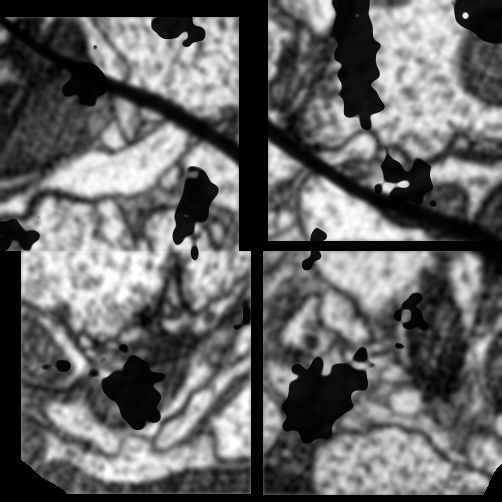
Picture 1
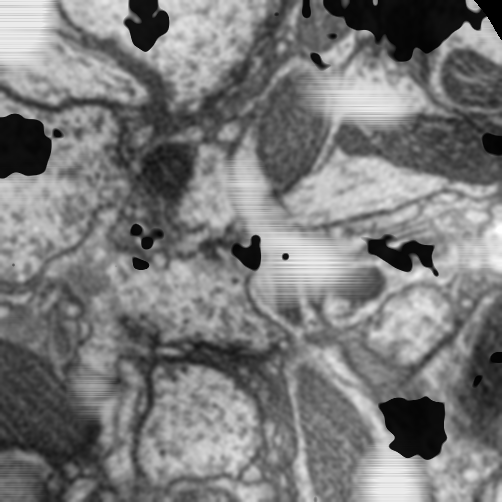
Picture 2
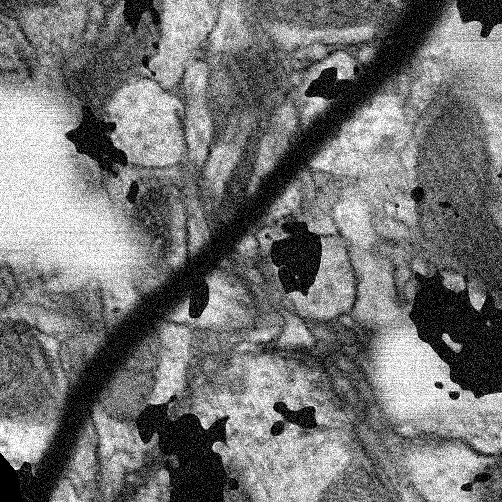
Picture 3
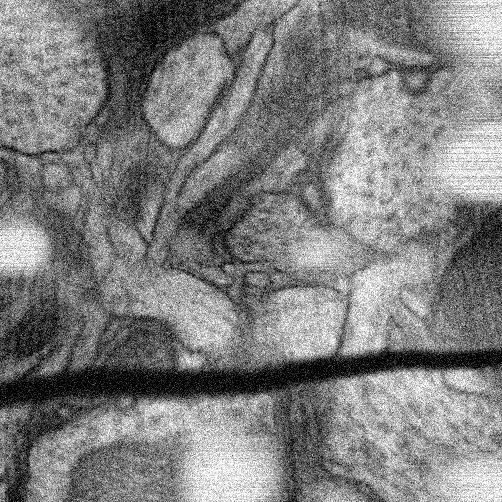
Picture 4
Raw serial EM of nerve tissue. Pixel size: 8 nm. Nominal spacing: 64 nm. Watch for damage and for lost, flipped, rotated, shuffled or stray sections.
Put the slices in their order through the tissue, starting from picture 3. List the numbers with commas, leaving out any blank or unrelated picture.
3, 4, 1, 2

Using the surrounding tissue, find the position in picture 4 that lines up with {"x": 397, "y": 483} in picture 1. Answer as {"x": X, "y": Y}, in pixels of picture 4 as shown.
{"x": 26, "y": 103}

